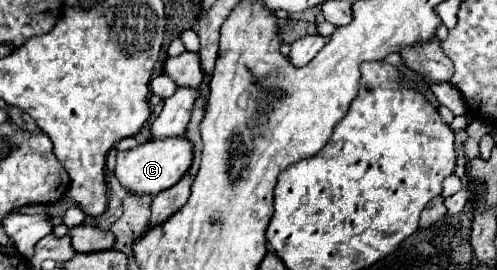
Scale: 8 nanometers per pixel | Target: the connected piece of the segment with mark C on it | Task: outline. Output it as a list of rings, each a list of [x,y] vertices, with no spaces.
[[[164,137],[152,139],[134,149],[120,151],[116,159],[116,179],[130,189],[134,195],[156,195],[172,185],[176,185],[184,173],[190,169],[194,159],[194,143],[186,137]]]

